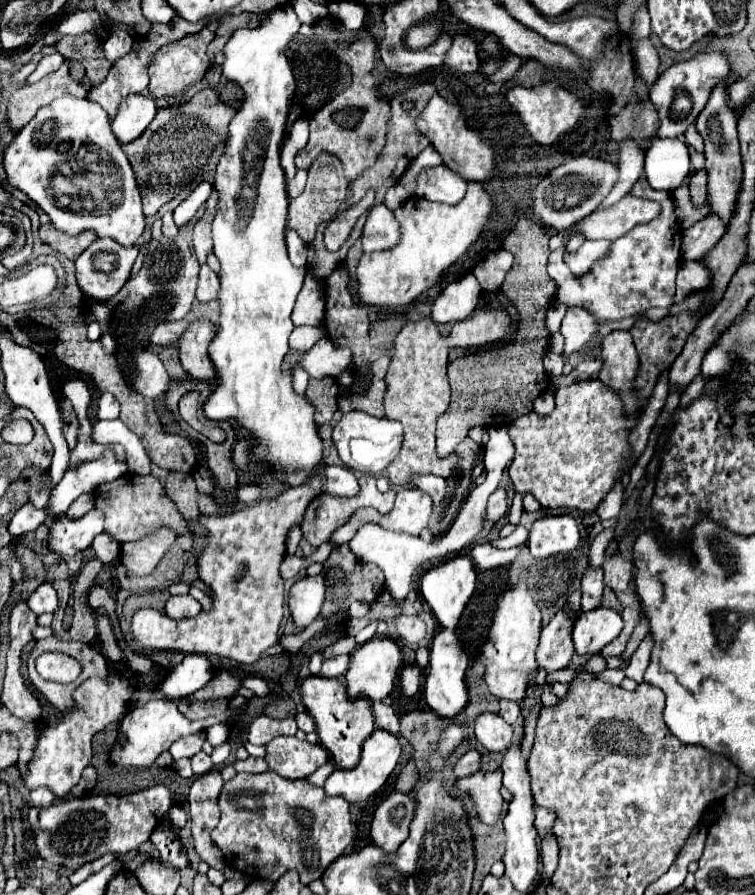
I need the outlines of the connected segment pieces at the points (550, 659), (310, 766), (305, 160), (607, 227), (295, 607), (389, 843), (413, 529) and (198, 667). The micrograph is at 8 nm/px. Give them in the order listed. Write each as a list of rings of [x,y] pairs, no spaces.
[[[561,609],[547,627],[541,629],[541,643],[537,649],[537,661],[539,667],[543,667],[547,673],[565,669],[575,653],[573,649],[573,625],[579,617],[577,611]]]
[[[277,737],[265,749],[269,769],[285,779],[303,779],[329,761],[329,753],[321,745],[299,741],[297,737]]]
[[[365,113],[365,117],[355,127],[355,129],[363,129],[363,131],[335,129],[333,121],[309,121],[309,141],[295,155],[295,165],[301,167],[301,169],[307,169],[311,165],[311,161],[315,161],[317,153],[329,151],[329,153],[335,153],[343,161],[347,179],[355,181],[355,177],[359,177],[361,171],[365,171],[367,167],[371,167],[375,163],[375,159],[377,159],[377,155],[381,151],[381,141],[385,137],[385,121],[387,121],[387,113]]]
[[[627,193],[621,201],[617,201],[609,209],[595,211],[589,217],[585,217],[575,229],[581,229],[587,240],[613,241],[617,237],[623,237],[635,225],[649,223],[659,213],[661,205],[657,201],[641,199],[635,197],[633,193]]]
[[[325,573],[303,577],[289,591],[289,611],[299,629],[305,629],[319,617],[325,601]]]
[[[393,791],[377,807],[371,823],[371,839],[377,847],[387,853],[399,849],[399,845],[409,835],[409,823],[415,815],[415,799],[407,793]]]
[[[401,489],[395,499],[395,507],[387,515],[379,515],[375,509],[365,509],[363,521],[381,523],[381,527],[419,535],[423,527],[427,527],[427,519],[431,515],[431,497],[421,489]]]
[[[187,655],[177,667],[171,669],[159,691],[171,699],[187,697],[199,691],[211,679],[211,663],[203,655]]]

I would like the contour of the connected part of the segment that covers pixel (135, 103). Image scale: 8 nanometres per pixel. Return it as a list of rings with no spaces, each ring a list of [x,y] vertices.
[[[129,95],[119,105],[117,117],[111,121],[111,131],[121,145],[127,145],[147,129],[155,113],[157,113],[157,105],[153,97]]]

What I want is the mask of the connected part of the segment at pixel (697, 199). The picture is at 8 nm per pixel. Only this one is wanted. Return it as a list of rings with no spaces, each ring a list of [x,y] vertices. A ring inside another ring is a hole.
[[[705,169],[691,173],[689,191],[691,191],[691,201],[693,201],[695,207],[701,207],[707,201],[707,175],[705,175]]]

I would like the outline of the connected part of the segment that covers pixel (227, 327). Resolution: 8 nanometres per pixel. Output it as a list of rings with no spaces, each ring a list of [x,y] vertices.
[[[279,7],[273,9],[267,19],[257,29],[239,29],[233,33],[229,43],[225,45],[225,63],[223,63],[223,77],[229,81],[237,81],[245,91],[245,103],[229,123],[229,139],[219,159],[217,173],[215,173],[215,189],[219,193],[219,211],[213,219],[213,251],[221,261],[221,291],[219,291],[219,305],[221,305],[221,323],[213,343],[209,345],[209,355],[217,369],[219,385],[205,403],[203,411],[207,419],[221,421],[221,419],[235,419],[239,425],[247,427],[253,435],[253,455],[257,461],[265,461],[275,471],[285,475],[291,485],[305,483],[313,471],[323,471],[327,475],[327,485],[323,487],[325,493],[337,497],[355,497],[359,493],[359,483],[353,471],[345,465],[319,465],[323,445],[317,435],[317,425],[313,419],[313,405],[307,397],[299,397],[293,393],[291,377],[281,373],[281,363],[285,353],[289,351],[289,335],[293,331],[291,311],[297,303],[299,291],[303,287],[303,279],[307,269],[295,267],[285,249],[283,231],[287,225],[287,205],[289,197],[285,191],[283,169],[279,163],[279,143],[285,133],[285,121],[291,107],[291,99],[295,93],[295,79],[285,55],[285,47],[291,37],[299,31],[301,23],[293,13],[293,7]]]

